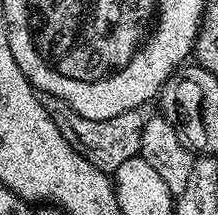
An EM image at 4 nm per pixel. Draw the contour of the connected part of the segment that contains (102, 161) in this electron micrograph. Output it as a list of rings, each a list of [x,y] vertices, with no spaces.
[[[41,94],[40,100],[41,106],[49,113],[51,120],[55,120],[55,128],[63,132],[67,144],[71,144],[84,158],[91,160],[95,168],[106,172],[116,172],[119,164],[140,155],[143,124],[146,119],[146,115],[141,110],[128,110],[119,116],[111,116],[107,120],[87,120],[76,114],[63,100],[59,100],[59,96]]]

